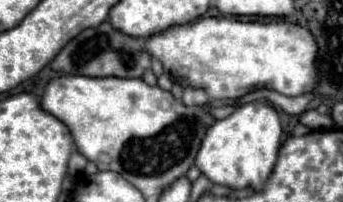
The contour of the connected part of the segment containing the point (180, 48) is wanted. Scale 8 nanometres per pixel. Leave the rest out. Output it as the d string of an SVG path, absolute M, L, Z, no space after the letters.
M199 18L185 26L171 26L145 38L145 52L163 64L163 70L183 88L203 88L209 98L235 100L257 88L271 88L285 96L311 92L317 84L317 44L307 28L291 22L241 22L229 18Z

